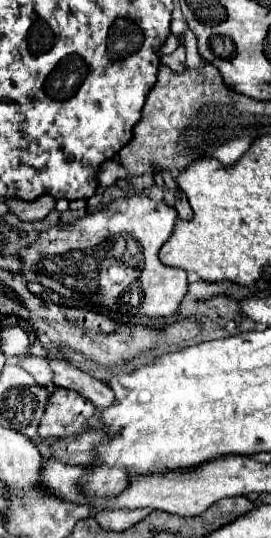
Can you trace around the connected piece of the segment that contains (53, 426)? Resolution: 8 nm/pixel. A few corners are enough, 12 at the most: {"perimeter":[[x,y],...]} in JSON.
{"perimeter":[[56,388],[38,434],[84,432],[96,408],[78,392]]}

